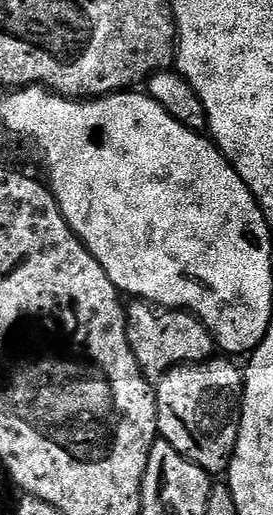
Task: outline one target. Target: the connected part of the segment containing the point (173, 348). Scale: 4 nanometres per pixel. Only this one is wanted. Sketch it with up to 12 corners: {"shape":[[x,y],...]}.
{"shape":[[139,299],[126,309],[148,381],[211,361],[218,346],[194,314]]}

